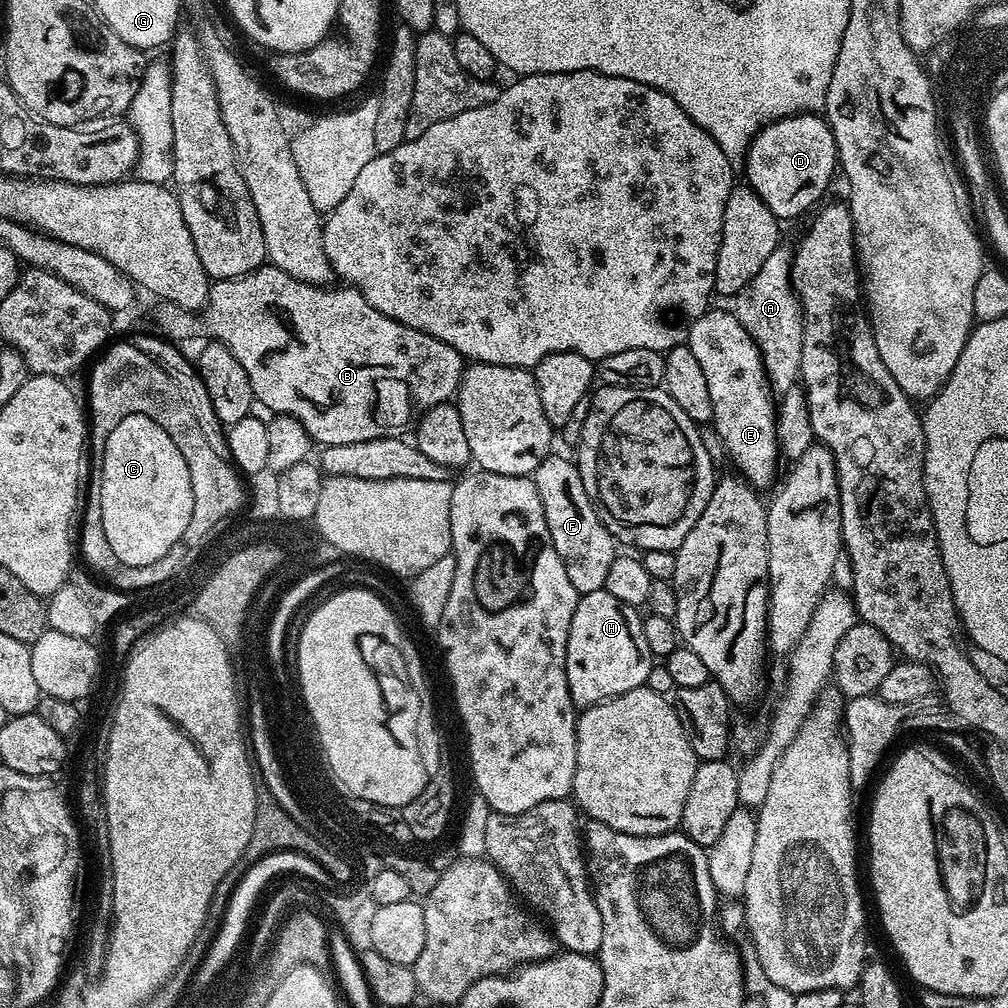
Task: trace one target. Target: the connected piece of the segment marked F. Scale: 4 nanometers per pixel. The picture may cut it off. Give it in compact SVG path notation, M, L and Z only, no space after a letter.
M550 454L542 462L538 462L531 475L534 486L538 486L538 498L542 498L542 514L546 514L546 526L550 530L550 538L554 538L552 544L558 544L556 552L562 552L566 556L568 560L566 568L570 568L570 572L594 572L594 578L606 578L606 573L610 570L610 562L614 562L618 554L618 541L600 521L595 506L590 502L586 494L586 486L582 486L582 474L575 459L568 457L567 460L564 456L556 455Z

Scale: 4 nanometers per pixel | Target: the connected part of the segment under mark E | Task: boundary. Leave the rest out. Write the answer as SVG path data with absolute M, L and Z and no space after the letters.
M713 307L694 322L688 332L687 345L706 373L706 386L712 403L711 423L724 439L724 448L736 463L735 471L757 490L771 489L776 476L776 412L774 392L760 348L738 322L736 313Z

